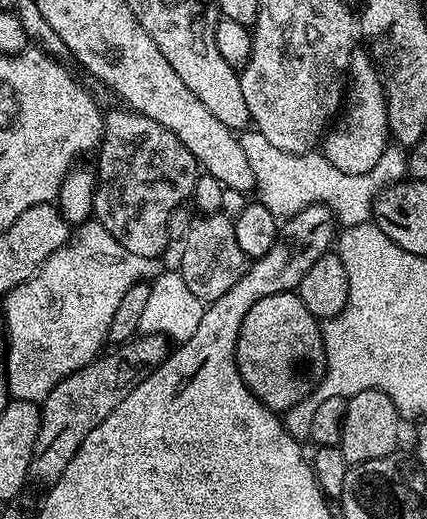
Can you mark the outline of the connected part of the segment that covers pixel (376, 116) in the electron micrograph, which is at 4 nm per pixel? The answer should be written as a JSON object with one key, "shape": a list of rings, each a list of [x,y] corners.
{"shape":[[[355,48],[350,60],[346,99],[348,104],[341,112],[336,126],[327,132],[322,143],[322,153],[340,171],[364,174],[374,168],[390,144],[390,124],[386,105],[386,92],[377,65],[367,50]]]}

